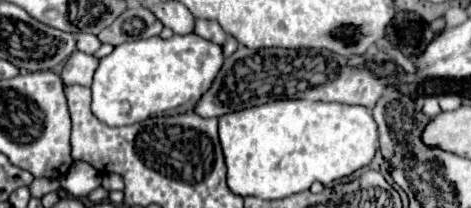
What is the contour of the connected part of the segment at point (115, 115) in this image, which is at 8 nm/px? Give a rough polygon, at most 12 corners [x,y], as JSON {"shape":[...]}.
{"shape":[[174,34],[100,58],[92,112],[108,126],[190,112],[222,48]]}

